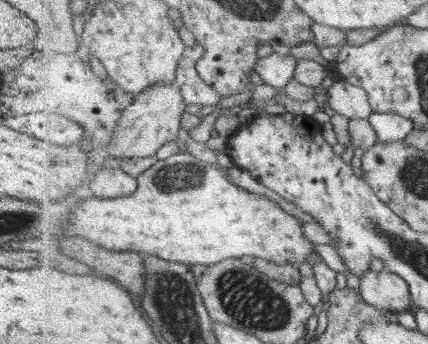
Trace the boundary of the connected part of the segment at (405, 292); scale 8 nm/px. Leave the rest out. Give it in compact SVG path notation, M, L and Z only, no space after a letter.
M381 266L363 273L359 278L359 290L369 305L383 310L408 310L412 303L411 286L407 280Z

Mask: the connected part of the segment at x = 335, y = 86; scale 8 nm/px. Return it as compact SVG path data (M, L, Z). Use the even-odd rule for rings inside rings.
M346 81L333 83L328 89L330 108L350 119L369 119L373 114L369 94Z

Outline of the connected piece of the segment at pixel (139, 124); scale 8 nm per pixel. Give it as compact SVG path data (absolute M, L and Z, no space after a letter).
M175 80L169 83L160 83L150 87L141 95L136 96L129 108L125 108L115 133L112 143L109 144L110 159L141 159L157 154L159 148L175 140L181 132L181 119L185 113L185 98L179 92Z

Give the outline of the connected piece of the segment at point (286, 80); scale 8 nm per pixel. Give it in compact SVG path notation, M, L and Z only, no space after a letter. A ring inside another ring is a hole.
M272 53L266 58L260 58L257 62L257 72L266 85L276 88L285 88L296 77L295 72L298 60L295 60L290 54L281 56L281 54Z

